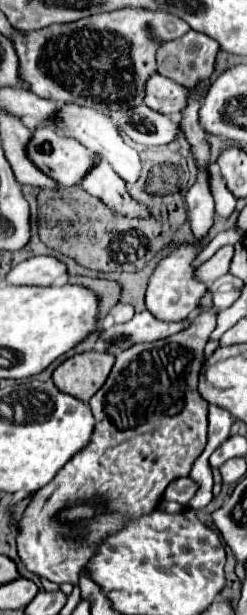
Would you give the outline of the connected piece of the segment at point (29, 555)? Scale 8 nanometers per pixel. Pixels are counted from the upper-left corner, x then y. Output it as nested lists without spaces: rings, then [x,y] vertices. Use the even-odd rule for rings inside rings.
[[[210,295],[200,303],[206,311],[192,321],[188,331],[172,337],[136,343],[116,355],[110,377],[90,399],[96,415],[96,431],[88,451],[80,451],[52,483],[36,491],[20,519],[18,555],[28,571],[54,583],[78,583],[78,573],[96,553],[98,545],[124,529],[128,521],[156,509],[164,489],[178,477],[188,477],[192,463],[206,447],[208,403],[198,393],[198,379],[204,367],[204,347],[216,327],[216,313],[210,309]],[[104,499],[106,513],[94,515],[84,527],[60,523],[60,511],[76,503]]]

